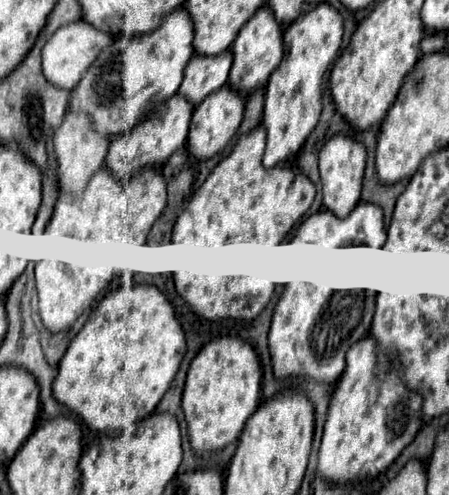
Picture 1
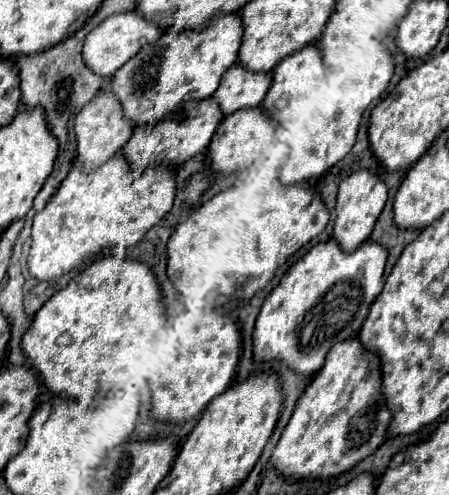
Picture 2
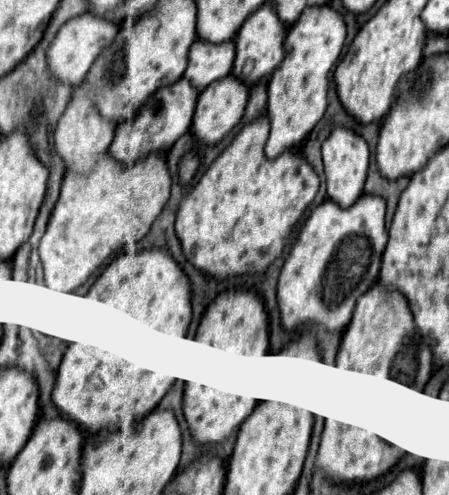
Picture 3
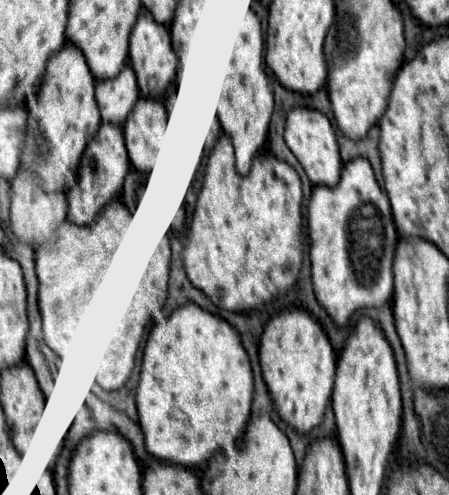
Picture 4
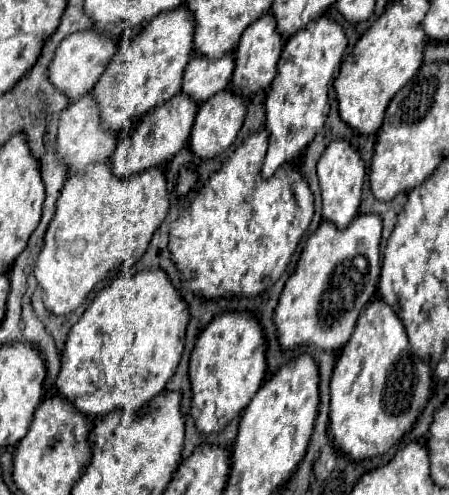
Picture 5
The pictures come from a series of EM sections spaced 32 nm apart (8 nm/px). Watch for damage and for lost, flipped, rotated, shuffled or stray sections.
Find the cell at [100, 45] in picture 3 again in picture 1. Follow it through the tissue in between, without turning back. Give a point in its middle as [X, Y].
[63, 62]

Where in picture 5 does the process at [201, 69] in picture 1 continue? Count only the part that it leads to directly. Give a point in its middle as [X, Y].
[204, 77]

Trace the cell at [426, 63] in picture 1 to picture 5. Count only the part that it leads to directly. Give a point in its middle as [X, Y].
[429, 119]

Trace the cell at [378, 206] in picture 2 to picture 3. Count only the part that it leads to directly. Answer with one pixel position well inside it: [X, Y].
[346, 154]

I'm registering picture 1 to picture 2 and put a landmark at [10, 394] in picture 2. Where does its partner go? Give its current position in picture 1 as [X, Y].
[56, 444]

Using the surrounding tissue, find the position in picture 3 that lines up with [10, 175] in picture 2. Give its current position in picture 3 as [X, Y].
[5, 207]

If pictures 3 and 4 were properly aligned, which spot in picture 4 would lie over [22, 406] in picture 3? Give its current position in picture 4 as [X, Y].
[121, 469]

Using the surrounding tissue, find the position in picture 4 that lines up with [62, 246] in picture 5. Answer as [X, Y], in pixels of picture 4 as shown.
[59, 309]

